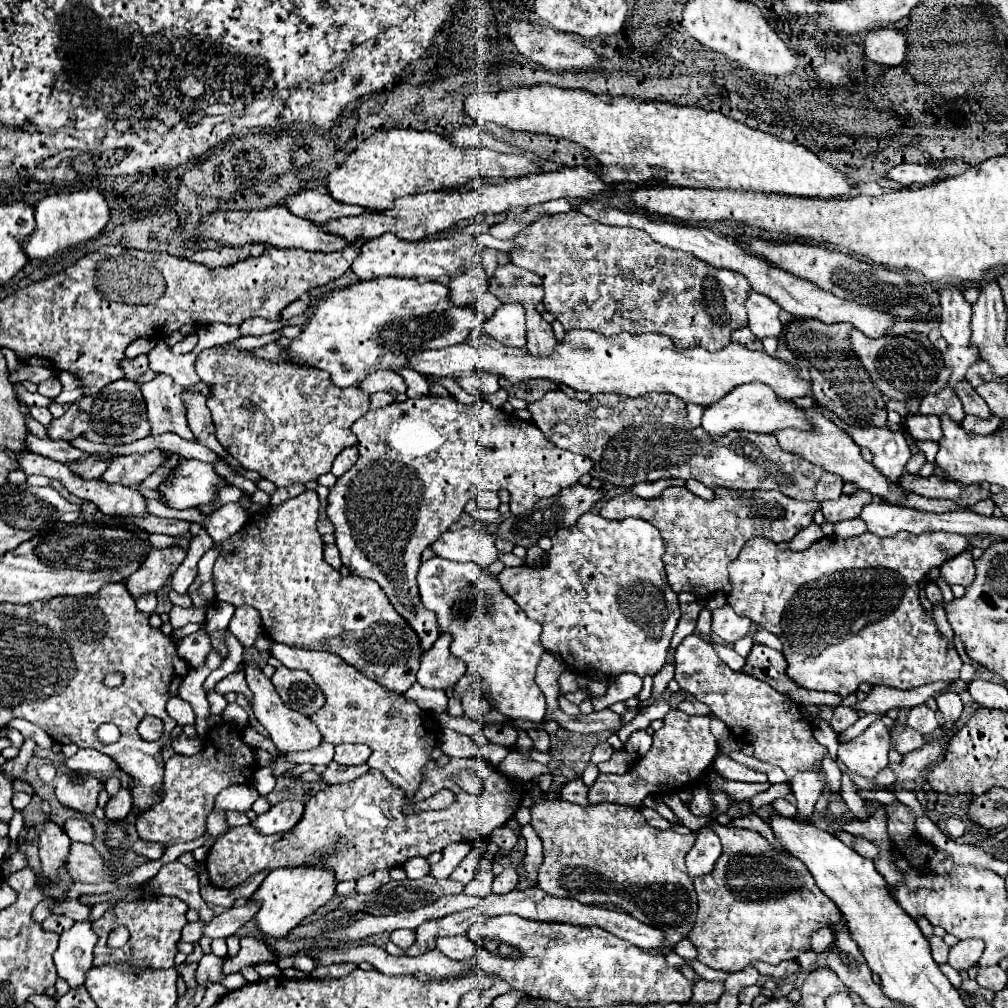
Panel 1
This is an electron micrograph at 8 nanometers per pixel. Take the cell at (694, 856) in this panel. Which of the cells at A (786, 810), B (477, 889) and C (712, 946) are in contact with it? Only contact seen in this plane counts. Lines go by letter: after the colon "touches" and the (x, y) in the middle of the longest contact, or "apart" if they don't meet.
A: apart
B: apart
C: touches (717, 858)

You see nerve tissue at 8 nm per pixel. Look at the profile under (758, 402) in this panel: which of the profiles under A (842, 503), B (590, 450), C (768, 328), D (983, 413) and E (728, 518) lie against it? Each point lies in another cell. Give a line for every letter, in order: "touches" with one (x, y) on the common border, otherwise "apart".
A: apart
B: touches (732, 431)
C: apart
D: apart
E: apart

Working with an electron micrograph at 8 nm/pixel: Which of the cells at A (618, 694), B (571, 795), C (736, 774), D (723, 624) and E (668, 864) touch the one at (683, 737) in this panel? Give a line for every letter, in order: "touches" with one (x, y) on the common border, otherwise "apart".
A: apart
B: touches (587, 796)
C: touches (715, 758)
D: apart
E: touches (614, 803)

